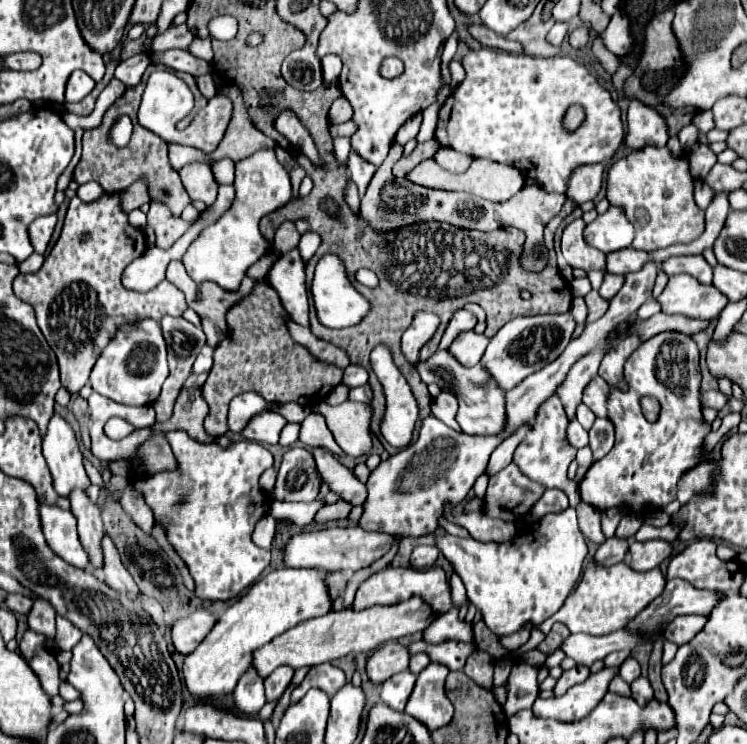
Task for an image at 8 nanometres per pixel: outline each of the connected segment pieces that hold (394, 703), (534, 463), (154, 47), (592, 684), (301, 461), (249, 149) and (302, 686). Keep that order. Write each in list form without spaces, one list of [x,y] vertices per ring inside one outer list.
[[[410,670],[394,674],[392,678],[388,678],[382,684],[382,702],[386,706],[402,712],[406,702],[408,702],[408,698],[410,698],[410,694],[412,694],[412,688],[414,688],[416,679],[417,675],[412,674]]]
[[[558,396],[548,398],[536,416],[536,422],[532,430],[526,434],[526,438],[520,442],[520,446],[514,452],[514,462],[520,466],[520,472],[526,474],[528,478],[534,478],[534,482],[542,484],[544,488],[560,488],[564,490],[569,499],[571,507],[576,507],[581,501],[578,484],[568,478],[568,466],[576,458],[576,448],[570,446],[566,440],[566,426],[568,418],[564,414],[562,402]]]
[[[186,22],[182,26],[170,26],[164,34],[158,34],[152,42],[150,52],[164,52],[164,50],[188,50],[195,35],[188,30]]]
[[[602,668],[596,674],[590,674],[590,678],[578,686],[572,686],[564,696],[560,698],[536,698],[532,712],[538,718],[556,718],[562,722],[574,722],[586,718],[596,704],[604,698],[608,692],[608,684],[618,674],[618,668]]]
[[[290,448],[286,450],[274,494],[282,502],[312,502],[316,500],[322,486],[322,478],[316,470],[314,458],[308,448]]]
[[[226,90],[226,94],[234,102],[234,114],[230,120],[230,126],[218,146],[218,150],[212,154],[214,160],[230,158],[230,160],[242,160],[250,154],[266,148],[266,136],[258,132],[258,128],[250,122],[248,110],[242,100],[240,90]]]
[[[318,664],[318,666],[312,666],[306,674],[306,678],[292,690],[290,694],[290,702],[296,704],[310,688],[320,688],[324,690],[328,696],[334,696],[338,688],[342,688],[346,684],[346,674],[332,666],[332,664]]]

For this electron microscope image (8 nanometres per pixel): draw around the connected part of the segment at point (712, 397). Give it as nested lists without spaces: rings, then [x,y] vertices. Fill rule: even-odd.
[[[708,390],[708,392],[702,392],[702,404],[704,406],[712,406],[716,410],[722,410],[728,402],[728,396],[722,394],[720,390]]]

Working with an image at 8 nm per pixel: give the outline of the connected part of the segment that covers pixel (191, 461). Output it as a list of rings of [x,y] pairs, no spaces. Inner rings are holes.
[[[182,430],[168,432],[168,440],[178,463],[178,470],[162,472],[148,478],[144,478],[144,474],[138,474],[134,476],[134,486],[144,494],[146,504],[154,512],[154,518],[164,524],[168,540],[188,564],[192,578],[196,580],[196,596],[208,600],[236,598],[244,588],[254,584],[264,568],[270,564],[270,552],[258,548],[250,536],[254,524],[262,516],[266,516],[270,508],[270,498],[258,486],[258,478],[272,466],[272,454],[262,444],[252,440],[238,440],[228,448],[222,448],[220,444],[200,444]]]

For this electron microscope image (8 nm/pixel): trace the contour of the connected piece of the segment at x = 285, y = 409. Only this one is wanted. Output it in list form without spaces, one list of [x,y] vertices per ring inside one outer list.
[[[286,402],[286,404],[268,404],[268,410],[278,412],[286,417],[288,423],[302,422],[308,416],[308,410],[296,402]]]

